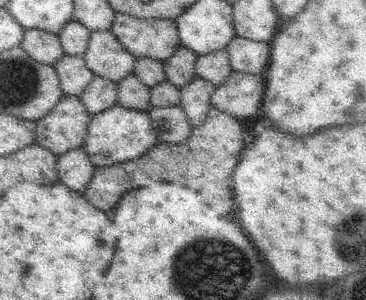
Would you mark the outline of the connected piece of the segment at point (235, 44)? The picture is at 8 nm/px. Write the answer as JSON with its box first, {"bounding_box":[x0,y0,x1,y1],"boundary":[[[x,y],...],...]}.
{"bounding_box":[226,36,271,75],"boundary":[[[235,36],[226,47],[232,71],[264,75],[271,58],[270,43]]]}

